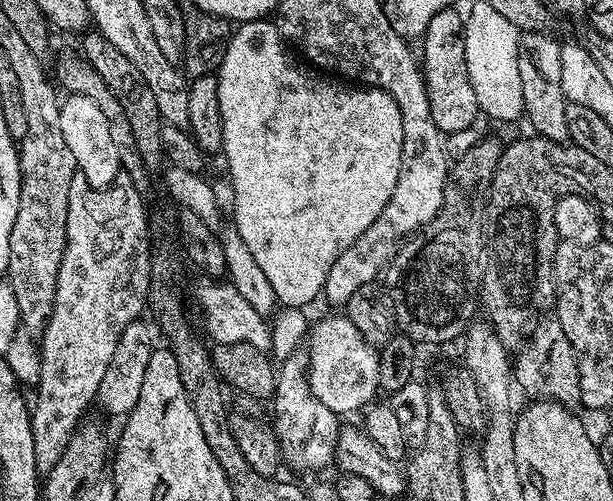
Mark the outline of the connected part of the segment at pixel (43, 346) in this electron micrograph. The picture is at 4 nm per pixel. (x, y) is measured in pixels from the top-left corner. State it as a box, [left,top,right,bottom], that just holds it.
[30,172,152,477]

